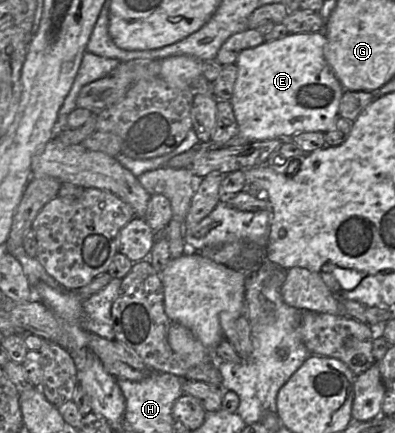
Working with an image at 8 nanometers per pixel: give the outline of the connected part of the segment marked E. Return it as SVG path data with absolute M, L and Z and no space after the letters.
M322 32L315 33L298 33L298 34L288 34L287 36L273 41L268 41L262 43L261 45L245 49L240 52L237 61L237 79L235 81L235 86L233 90L232 98L230 99L233 112L239 127L238 135L246 138L248 141L257 142L270 139L277 139L281 135L294 136L303 132L322 132L326 133L330 130L336 119L339 117L339 104L341 97L344 93L344 89L340 82L334 75L331 67L327 63L324 57L324 47L327 43L327 38Z

